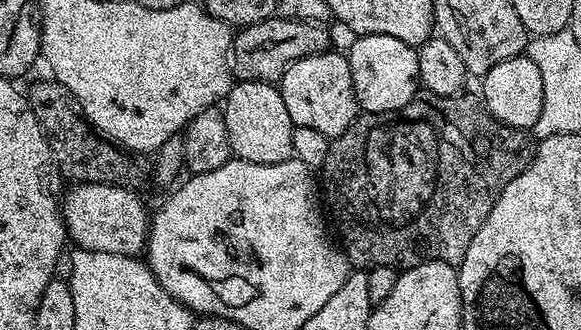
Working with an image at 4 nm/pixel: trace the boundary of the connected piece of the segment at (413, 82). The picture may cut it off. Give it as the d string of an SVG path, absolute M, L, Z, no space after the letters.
M387 34L357 36L354 41L347 49L347 55L351 66L351 82L355 86L360 111L398 112L400 108L407 106L407 102L411 102L419 92L417 48Z

